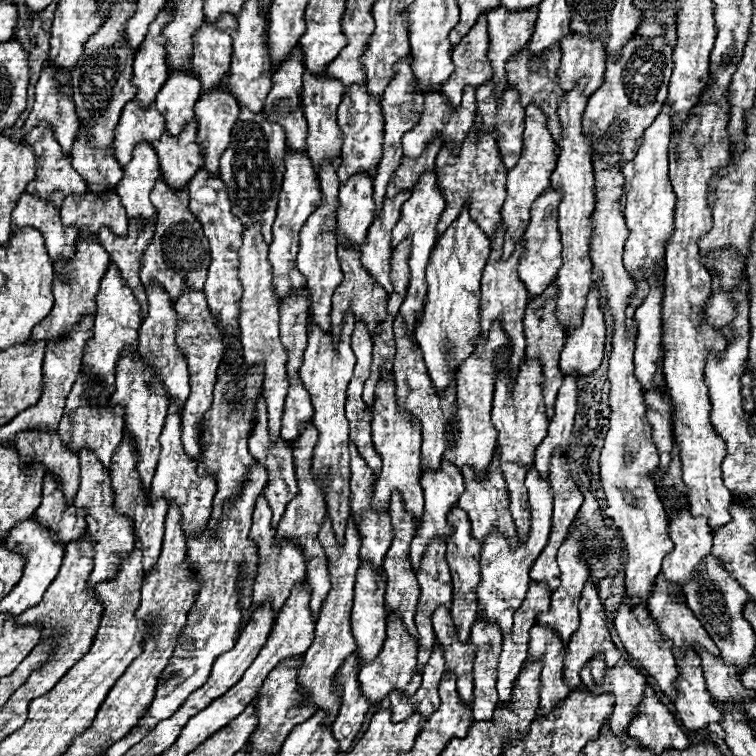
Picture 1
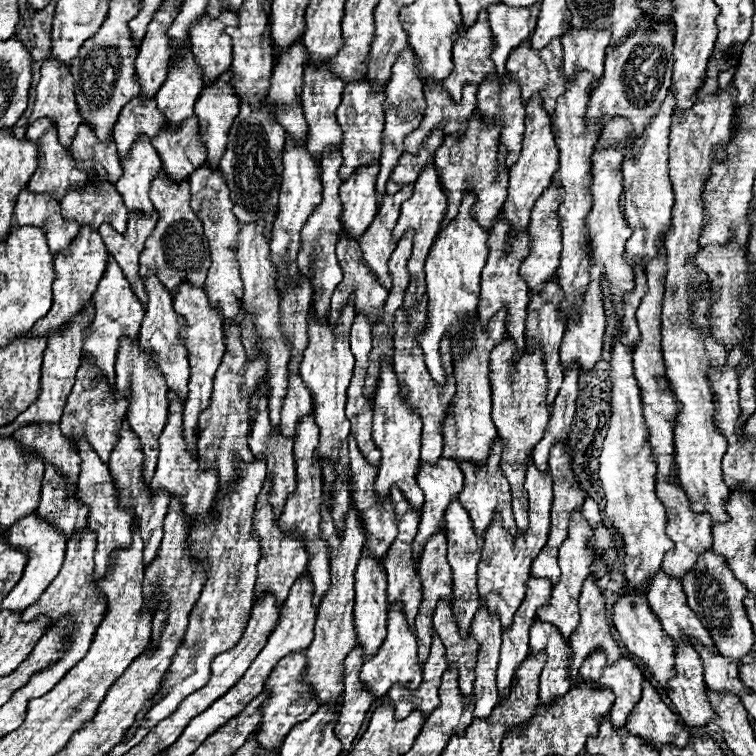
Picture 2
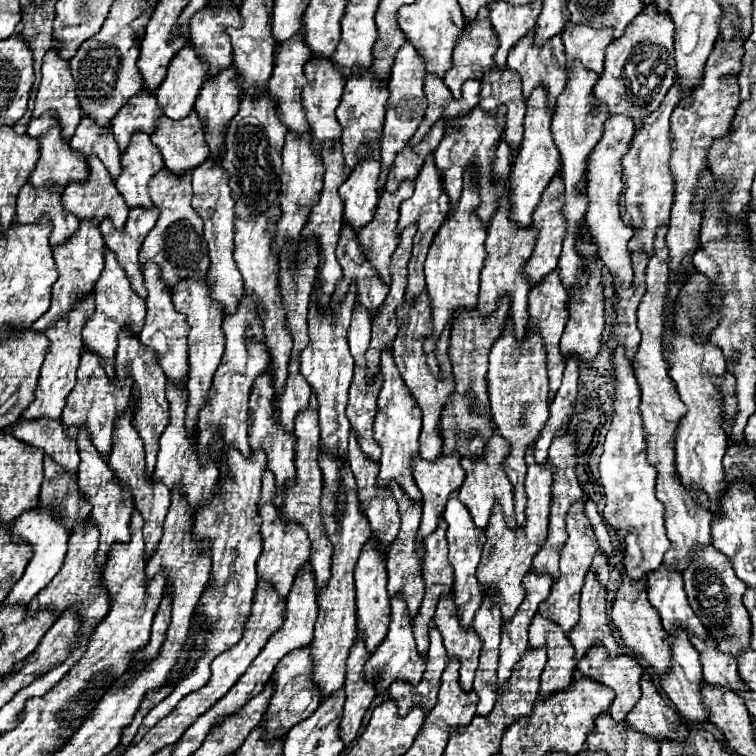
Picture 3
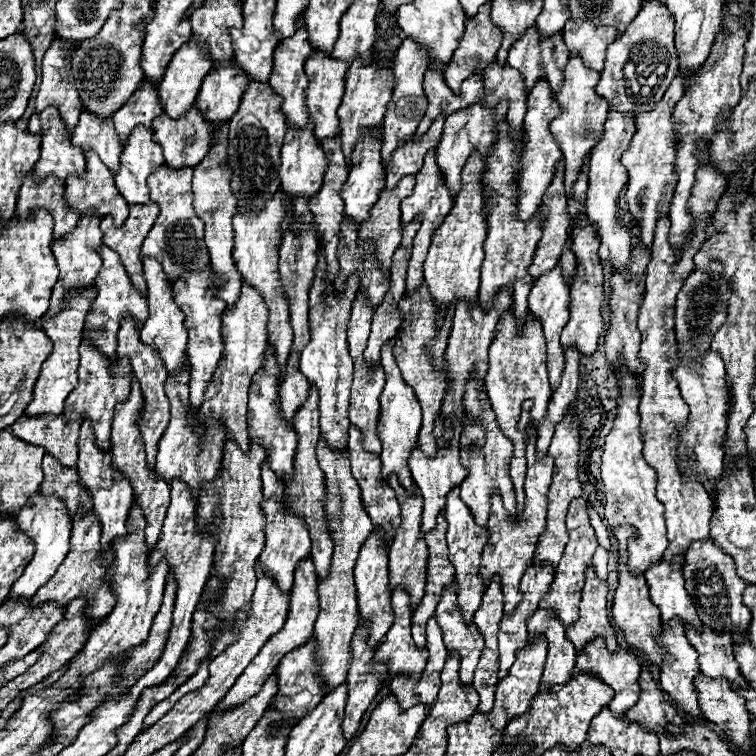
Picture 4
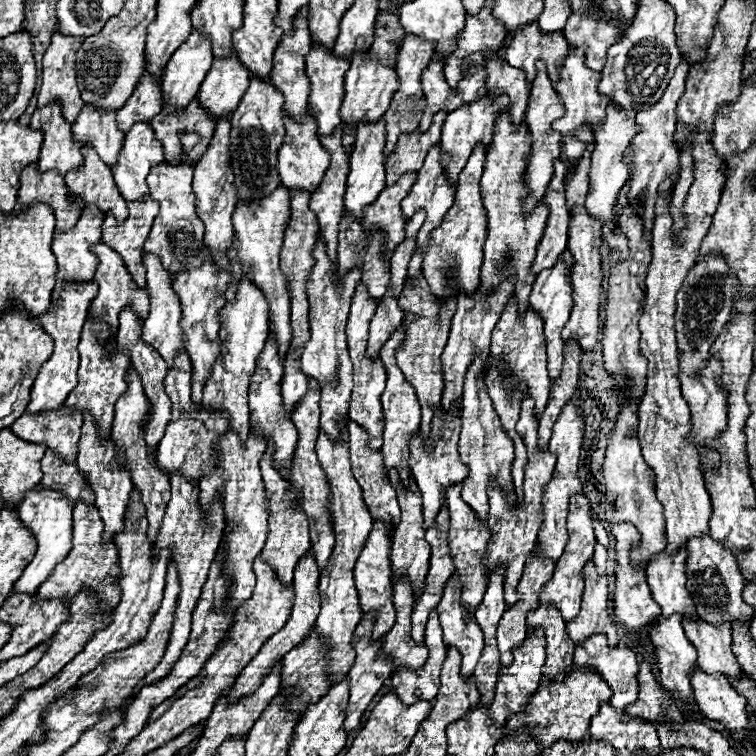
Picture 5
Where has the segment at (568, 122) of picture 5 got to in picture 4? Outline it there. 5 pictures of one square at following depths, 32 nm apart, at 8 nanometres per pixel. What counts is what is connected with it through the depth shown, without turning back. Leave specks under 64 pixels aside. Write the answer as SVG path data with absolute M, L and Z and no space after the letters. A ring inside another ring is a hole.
M570 56L566 62L566 68L562 72L564 72L564 82L562 82L560 94L558 94L562 114L552 120L550 130L556 134L560 150L564 154L564 164L566 164L564 180L566 180L566 190L570 190L572 182L576 180L576 176L580 172L582 158L586 156L586 152L592 150L592 146L596 146L596 140L600 136L600 128L602 128L606 114L608 114L608 102L596 94L596 84L600 80L600 74L592 72L590 68L584 68L582 58ZM584 134L588 134L588 138L584 138Z

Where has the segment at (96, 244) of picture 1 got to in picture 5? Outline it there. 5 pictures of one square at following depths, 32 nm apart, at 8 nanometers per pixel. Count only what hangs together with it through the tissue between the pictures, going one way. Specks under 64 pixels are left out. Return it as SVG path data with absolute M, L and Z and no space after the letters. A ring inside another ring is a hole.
M88 204L78 222L76 222L76 228L70 228L66 232L56 232L54 234L54 240L52 240L52 250L56 254L56 260L58 260L58 274L56 274L56 286L54 286L54 292L52 292L52 298L58 300L60 292L62 292L62 286L66 282L84 282L84 280L90 280L94 278L94 272L96 272L96 266L98 266L98 258L90 252L90 246L100 242L100 236L102 236L102 222L104 222L104 212L100 212L96 208L96 204Z

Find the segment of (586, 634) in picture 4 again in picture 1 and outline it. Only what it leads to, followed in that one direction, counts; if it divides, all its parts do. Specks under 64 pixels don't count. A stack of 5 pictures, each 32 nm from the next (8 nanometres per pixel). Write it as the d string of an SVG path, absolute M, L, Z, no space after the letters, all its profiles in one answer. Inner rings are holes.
M586 580L584 584L584 590L582 590L582 598L580 598L580 626L578 630L572 634L570 642L568 642L568 654L566 654L566 664L564 664L564 680L566 684L570 686L570 690L578 690L582 688L582 680L580 680L580 670L582 666L594 658L596 654L614 654L616 652L616 646L610 638L610 630L608 630L608 624L606 624L606 614L604 614L604 604L602 604L602 598L596 590L596 586L592 584L592 580Z

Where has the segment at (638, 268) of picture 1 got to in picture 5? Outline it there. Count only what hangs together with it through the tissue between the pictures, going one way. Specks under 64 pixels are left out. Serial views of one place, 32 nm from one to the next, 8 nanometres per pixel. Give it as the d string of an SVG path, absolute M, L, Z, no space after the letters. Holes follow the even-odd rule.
M680 60L680 64L674 70L674 76L668 84L668 88L664 90L662 98L652 104L652 108L638 112L636 122L642 126L640 134L634 138L630 154L626 156L626 160L630 162L630 172L632 172L632 184L630 184L630 192L628 192L628 200L634 200L636 196L644 198L644 212L642 218L646 222L646 230L652 230L652 220L654 220L654 202L658 198L658 186L664 178L672 178L676 180L676 168L678 168L678 150L674 146L674 130L676 130L676 102L678 98L684 94L684 80L688 76L688 60Z

